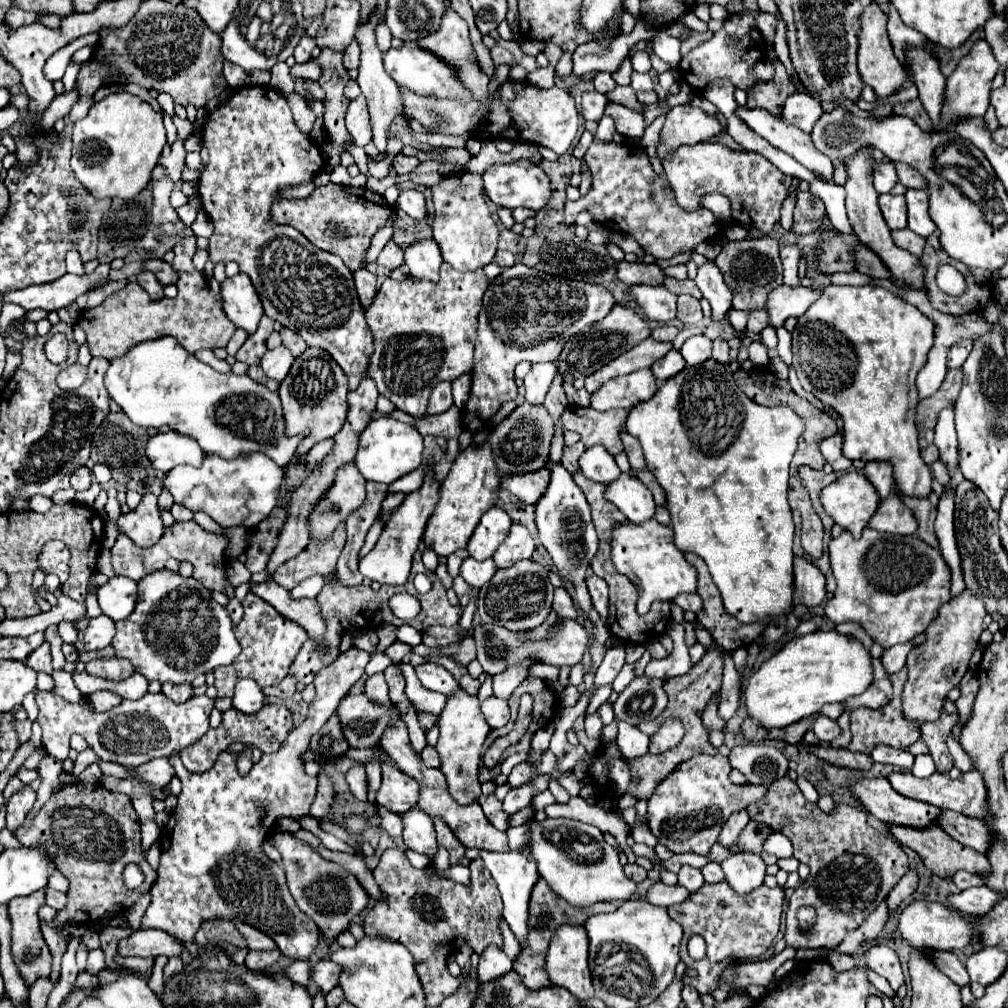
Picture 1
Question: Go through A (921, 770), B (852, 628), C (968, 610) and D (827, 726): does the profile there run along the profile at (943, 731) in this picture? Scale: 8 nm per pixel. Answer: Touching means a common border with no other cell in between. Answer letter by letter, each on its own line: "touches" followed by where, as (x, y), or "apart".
A: touches (933, 761)
B: apart
C: touches (939, 715)
D: apart

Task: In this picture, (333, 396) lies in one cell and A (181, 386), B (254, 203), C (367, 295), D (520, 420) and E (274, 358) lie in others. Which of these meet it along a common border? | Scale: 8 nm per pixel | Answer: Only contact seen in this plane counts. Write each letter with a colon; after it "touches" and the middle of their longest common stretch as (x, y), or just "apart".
A: touches (285, 426)
B: touches (336, 361)
C: apart
D: apart
E: touches (289, 370)

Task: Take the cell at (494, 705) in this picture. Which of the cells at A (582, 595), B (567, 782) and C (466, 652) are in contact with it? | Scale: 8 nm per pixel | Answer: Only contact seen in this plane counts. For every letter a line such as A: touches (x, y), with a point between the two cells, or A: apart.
A: apart
B: apart
C: apart

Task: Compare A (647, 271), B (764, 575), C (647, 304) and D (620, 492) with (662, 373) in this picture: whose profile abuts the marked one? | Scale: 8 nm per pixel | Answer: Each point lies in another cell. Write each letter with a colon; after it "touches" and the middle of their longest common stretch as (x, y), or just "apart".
A: apart
B: touches (674, 376)
C: apart
D: apart

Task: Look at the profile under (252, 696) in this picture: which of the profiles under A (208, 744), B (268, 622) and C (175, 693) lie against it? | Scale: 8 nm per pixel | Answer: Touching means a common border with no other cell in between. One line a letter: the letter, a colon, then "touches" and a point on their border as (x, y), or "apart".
A: touches (246, 712)
B: touches (247, 678)
C: apart

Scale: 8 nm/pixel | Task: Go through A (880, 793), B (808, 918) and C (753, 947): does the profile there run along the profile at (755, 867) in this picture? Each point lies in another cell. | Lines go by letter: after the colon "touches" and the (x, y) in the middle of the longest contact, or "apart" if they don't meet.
A: apart
B: apart
C: touches (737, 891)

